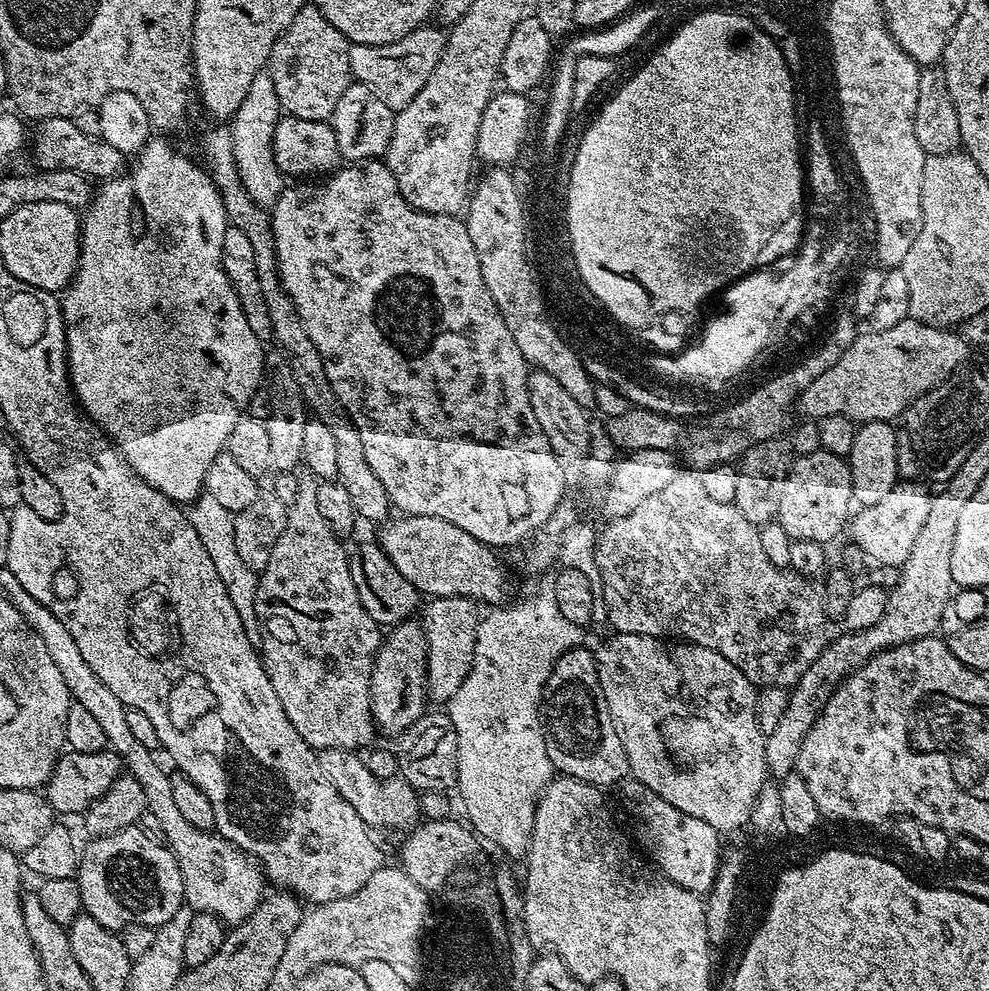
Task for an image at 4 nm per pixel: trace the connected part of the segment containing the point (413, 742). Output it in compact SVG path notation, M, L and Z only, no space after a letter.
M425 711L394 744L400 776L421 794L455 789L458 778L458 734L454 730L454 722L450 722L447 711L436 711L440 712Z

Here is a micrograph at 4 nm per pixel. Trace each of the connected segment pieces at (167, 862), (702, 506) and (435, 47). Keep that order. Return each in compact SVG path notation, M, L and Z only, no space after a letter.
M133 826L109 836L97 836L89 839L89 844L85 848L83 845L80 852L80 907L86 915L94 918L94 922L106 926L115 933L135 924L157 929L162 922L166 922L166 918L172 917L174 910L178 910L184 904L182 874L178 870L174 854L168 849L167 844L155 835L147 836L142 829L143 827Z
M682 470L674 478L674 482L667 484L663 490L650 494L650 498L645 498L641 505L637 506L633 512L626 514L626 518L618 518L605 523L605 528L596 537L596 570L598 577L598 588L602 593L602 608L608 611L608 620L613 624L616 632L626 634L646 634L647 636L659 636L661 638L675 638L680 642L697 644L703 648L714 650L722 654L742 674L746 674L748 681L764 688L787 688L791 689L793 684L806 674L806 670L822 654L824 645L829 639L829 625L826 623L824 607L820 605L821 593L818 591L811 579L806 576L799 576L791 568L780 568L762 550L762 538L760 528L746 520L745 515L734 504L723 504L709 498L706 489L702 487L700 472L696 470Z
M433 26L416 28L406 38L398 38L398 42L390 42L382 46L368 44L352 44L349 47L350 70L359 83L370 86L384 99L386 106L399 110L407 106L426 86L426 78L434 74L434 66L438 66L438 58L442 58L442 50L446 39L445 33Z

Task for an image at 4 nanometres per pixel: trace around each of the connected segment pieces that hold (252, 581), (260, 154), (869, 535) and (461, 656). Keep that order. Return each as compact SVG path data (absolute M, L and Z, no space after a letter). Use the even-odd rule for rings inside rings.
M201 494L192 501L187 509L190 522L194 530L198 530L198 538L202 541L202 547L206 549L206 554L214 561L214 570L218 570L218 578L222 578L222 586L230 594L230 602L234 602L234 610L238 610L238 618L242 618L242 626L250 638L250 642L255 645L260 643L260 619L256 613L256 582L257 573L242 562L238 554L238 546L234 546L234 522L235 515L230 510L217 501L217 499Z
M265 70L256 75L254 82L250 82L250 90L246 90L246 98L242 98L242 106L238 106L235 116L230 120L234 162L238 166L242 186L246 186L246 194L250 194L250 198L263 205L278 199L280 191L286 187L286 177L280 171L278 162L274 162L272 149L274 130L281 115L278 94L274 90L274 78L270 78L270 74Z
M898 482L877 504L863 505L851 517L850 533L852 540L877 565L885 564L899 568L910 558L910 549L918 539L922 525L926 522L930 511L933 493L927 492L920 482Z
M437 596L423 605L422 623L428 643L428 698L432 702L437 700L440 703L437 705L447 705L454 694L458 694L458 688L470 674L478 626L482 619L481 613L476 613L476 608L477 601L461 596Z

